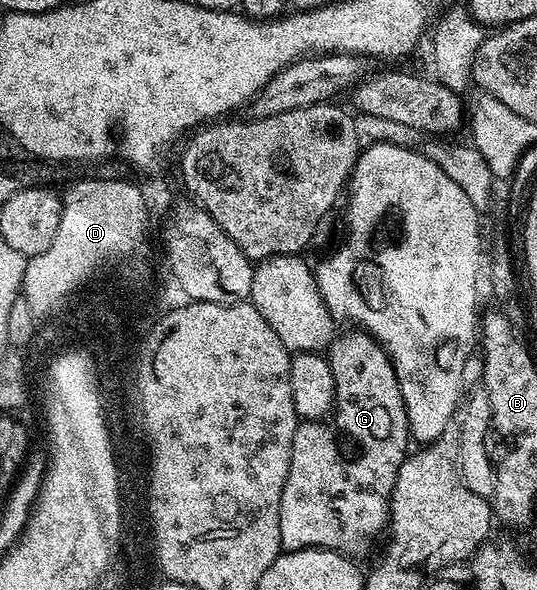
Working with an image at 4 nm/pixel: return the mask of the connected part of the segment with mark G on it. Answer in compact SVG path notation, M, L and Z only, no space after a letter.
M359 329L348 330L348 335L340 334L331 341L331 346L326 352L325 358L331 365L333 371L333 381L335 382L335 405L333 408L332 421L303 421L298 424L293 433L293 449L291 450L291 460L289 461L289 473L285 481L285 489L281 493L281 509L279 510L279 520L281 521L281 548L284 552L305 551L308 549L318 549L320 551L335 551L338 555L348 557L359 557L362 551L367 551L371 547L371 538L379 530L386 528L391 514L391 494L393 485L397 481L397 473L401 469L404 459L409 454L409 428L407 426L407 414L405 405L401 397L401 389L397 385L395 370L391 364L391 359L387 356L383 346L372 339L370 335Z

